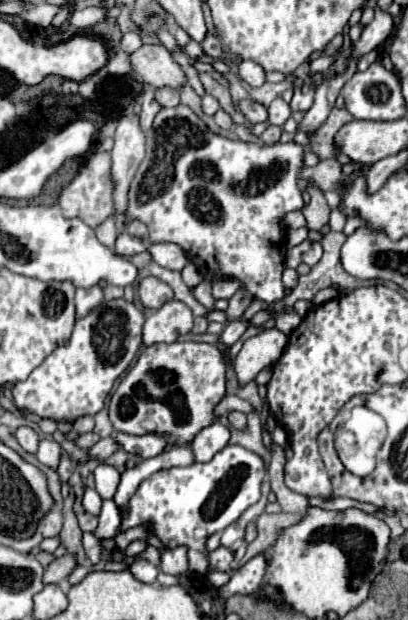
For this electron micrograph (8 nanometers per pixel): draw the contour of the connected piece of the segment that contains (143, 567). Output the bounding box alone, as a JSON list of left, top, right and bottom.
[127,557,159,583]

